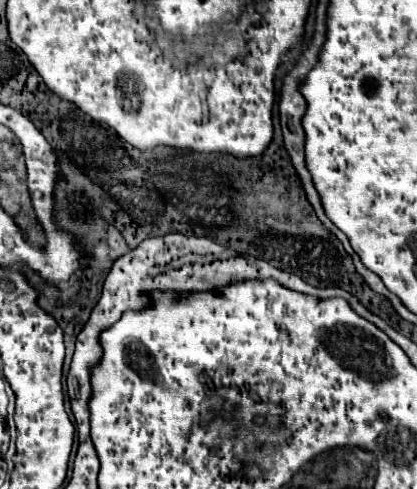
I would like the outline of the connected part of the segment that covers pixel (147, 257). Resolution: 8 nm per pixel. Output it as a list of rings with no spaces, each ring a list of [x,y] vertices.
[[[167,234],[167,236],[159,236],[159,238],[147,238],[129,254],[117,258],[111,272],[105,278],[101,300],[97,302],[97,306],[91,312],[89,322],[85,324],[81,334],[77,336],[75,354],[73,354],[71,370],[67,376],[67,386],[69,386],[67,392],[69,392],[71,412],[75,416],[77,438],[79,438],[79,448],[77,448],[75,456],[77,458],[95,458],[97,456],[95,446],[93,446],[91,436],[89,436],[89,398],[91,398],[91,368],[101,360],[99,336],[103,330],[111,328],[127,310],[139,312],[145,306],[149,306],[151,304],[149,294],[153,290],[175,292],[175,294],[211,292],[211,290],[221,290],[233,282],[247,282],[247,280],[261,280],[261,278],[263,280],[267,280],[267,278],[277,280],[281,286],[285,286],[289,290],[295,290],[295,292],[301,292],[307,296],[315,296],[319,300],[335,298],[335,296],[341,296],[341,298],[347,296],[347,292],[341,288],[319,288],[315,292],[315,288],[311,288],[311,284],[303,282],[295,274],[277,270],[263,260],[251,258],[251,264],[249,264],[235,250],[223,248],[209,238],[195,238],[195,236],[185,236],[185,234]]]

